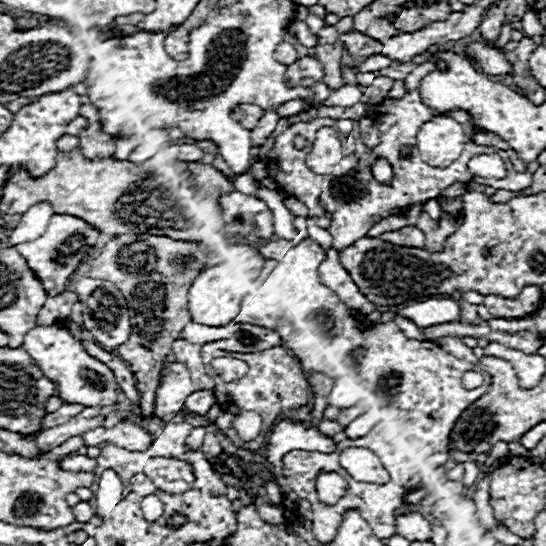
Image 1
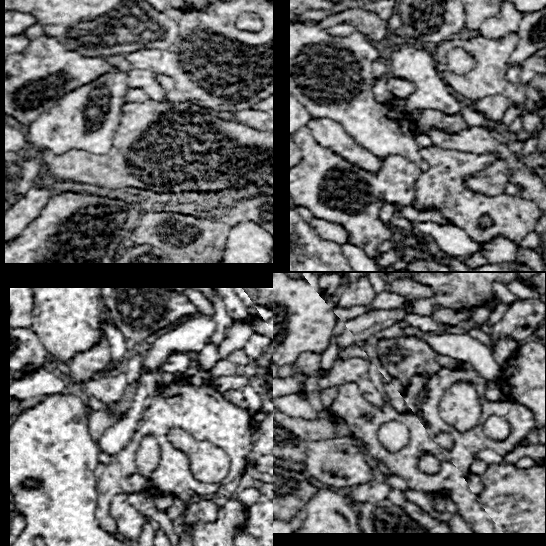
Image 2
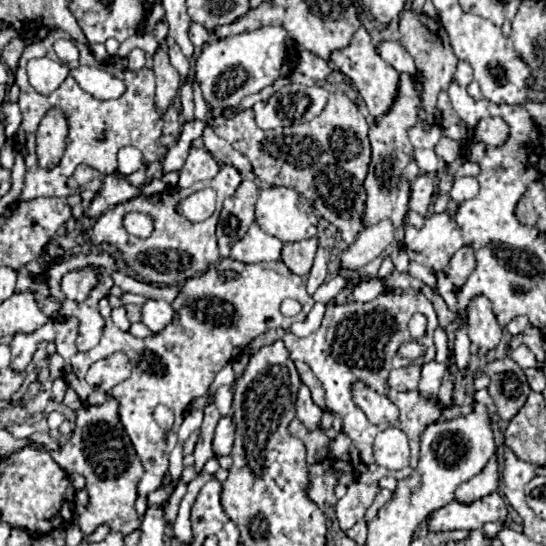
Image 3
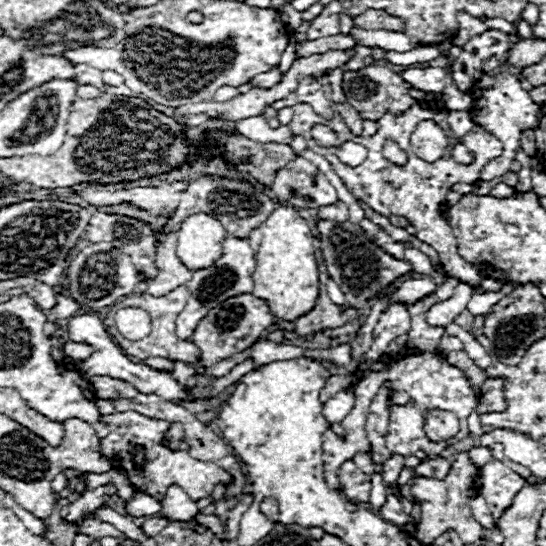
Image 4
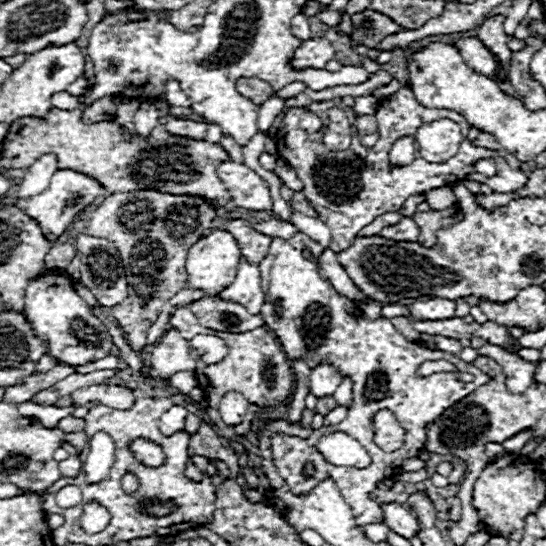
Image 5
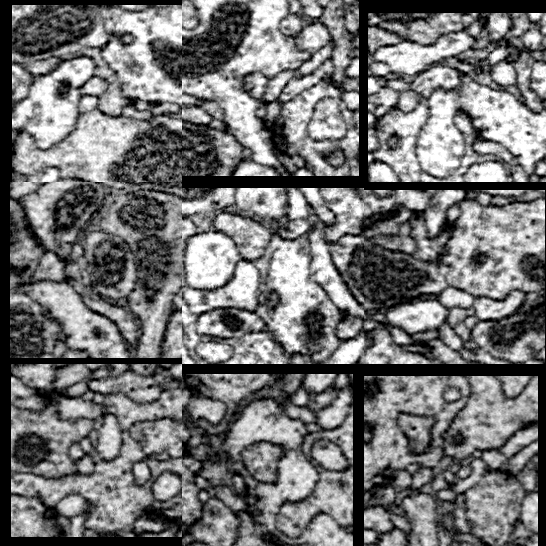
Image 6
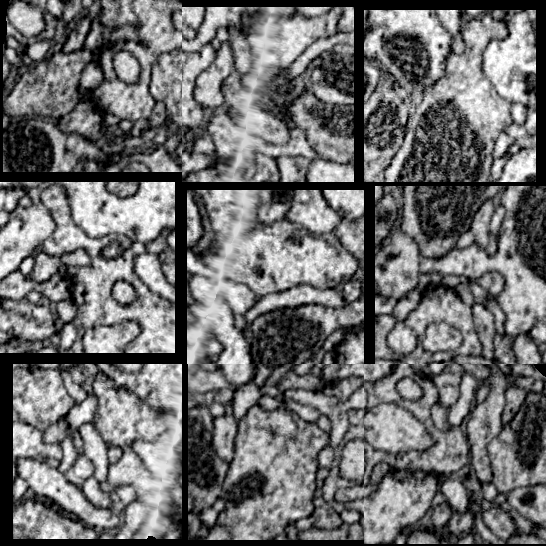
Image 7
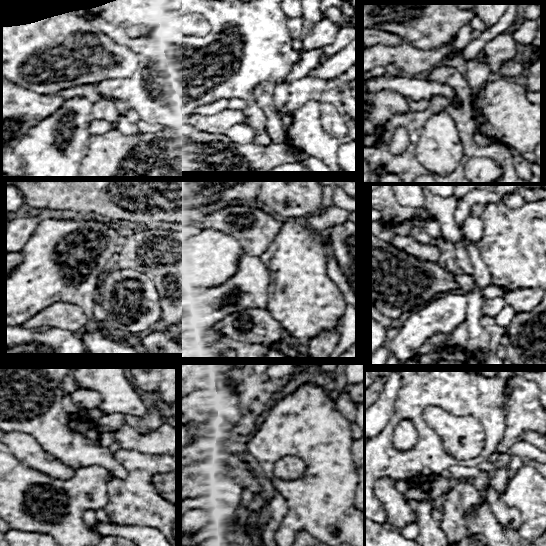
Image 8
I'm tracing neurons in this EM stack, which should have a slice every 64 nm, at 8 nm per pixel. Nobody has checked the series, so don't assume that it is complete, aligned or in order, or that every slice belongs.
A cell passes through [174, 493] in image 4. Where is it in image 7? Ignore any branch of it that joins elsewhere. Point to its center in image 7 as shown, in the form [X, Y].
[92, 77]

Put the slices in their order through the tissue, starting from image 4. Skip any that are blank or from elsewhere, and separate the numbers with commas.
4, 2, 8, 7, 6, 1, 5, 3

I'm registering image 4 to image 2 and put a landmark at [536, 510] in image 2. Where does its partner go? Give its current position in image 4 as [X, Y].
[510, 239]

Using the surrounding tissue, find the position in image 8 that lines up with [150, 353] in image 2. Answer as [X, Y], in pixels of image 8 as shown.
[405, 330]

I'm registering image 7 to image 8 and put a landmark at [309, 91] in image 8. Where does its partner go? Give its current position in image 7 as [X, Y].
[481, 325]

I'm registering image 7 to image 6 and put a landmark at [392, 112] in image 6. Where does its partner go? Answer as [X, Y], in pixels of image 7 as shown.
[436, 394]

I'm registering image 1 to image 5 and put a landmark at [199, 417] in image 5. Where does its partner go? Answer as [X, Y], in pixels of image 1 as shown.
[218, 439]

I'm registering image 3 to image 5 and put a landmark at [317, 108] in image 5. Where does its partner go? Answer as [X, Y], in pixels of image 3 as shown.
[434, 330]

